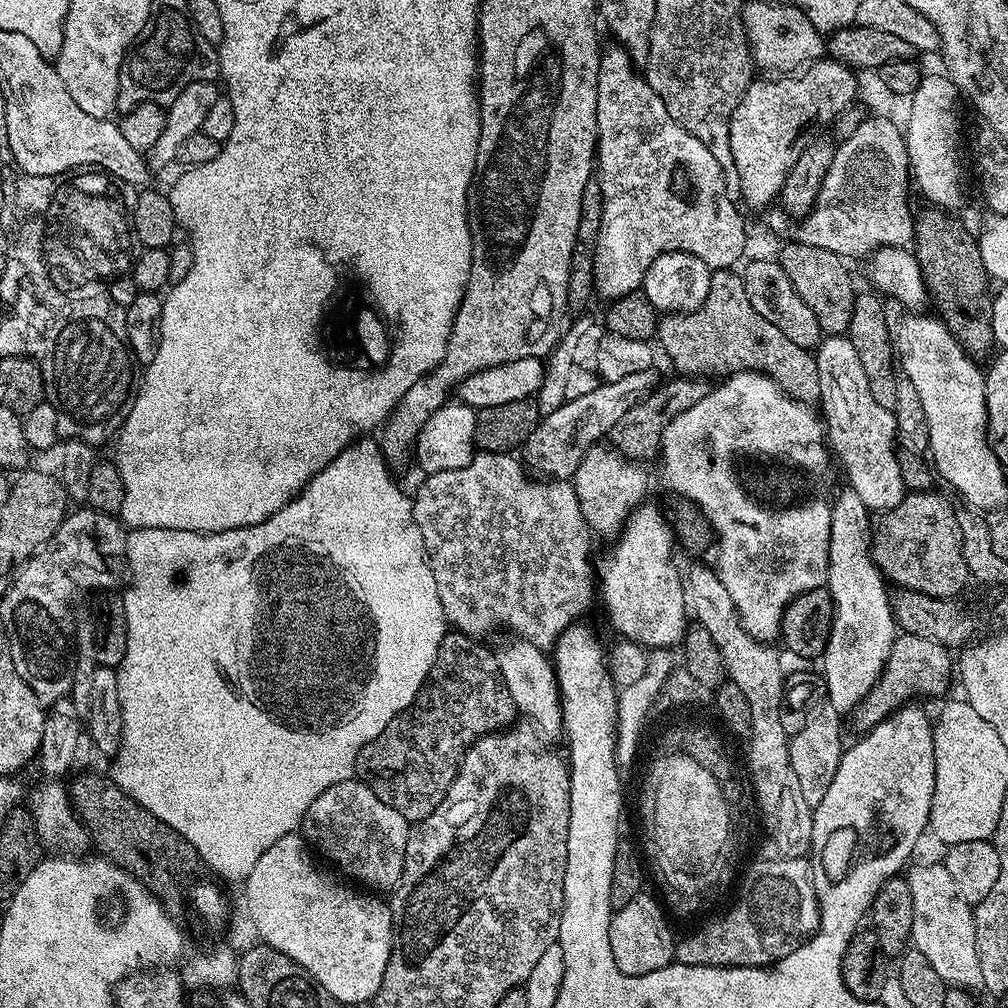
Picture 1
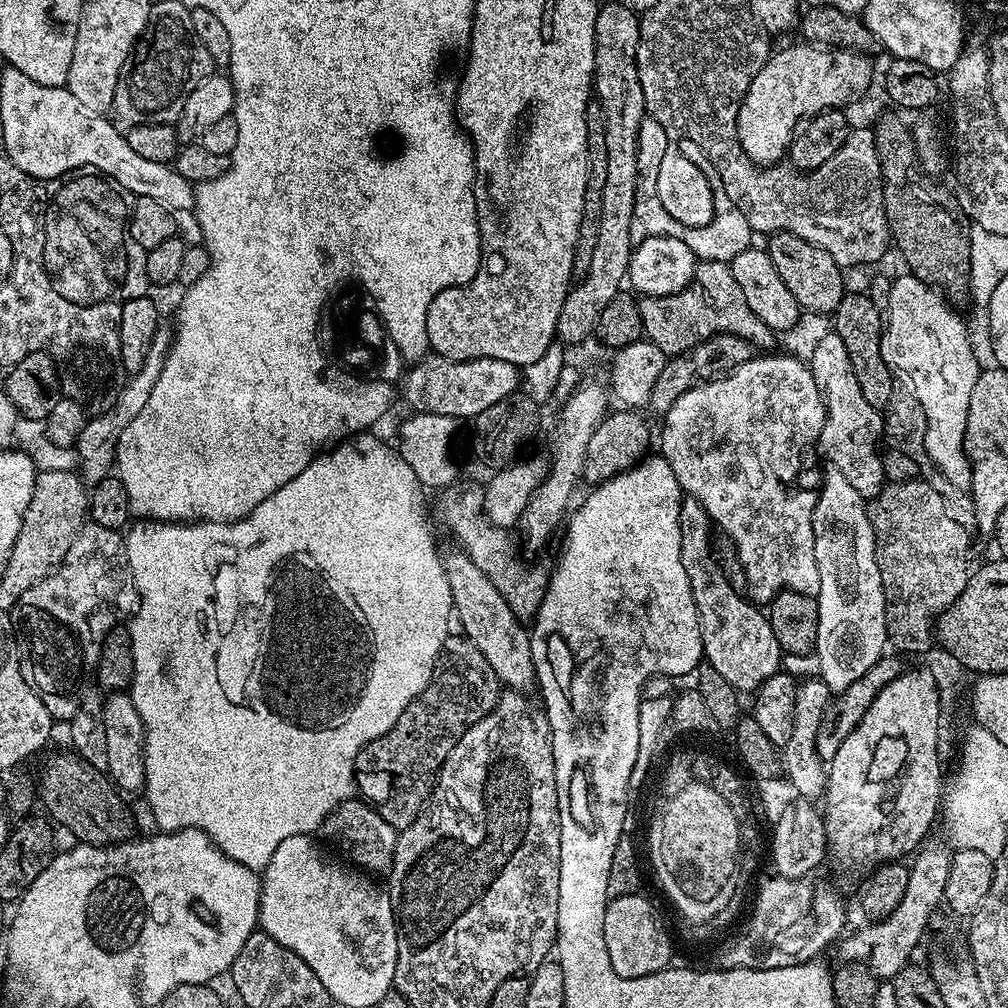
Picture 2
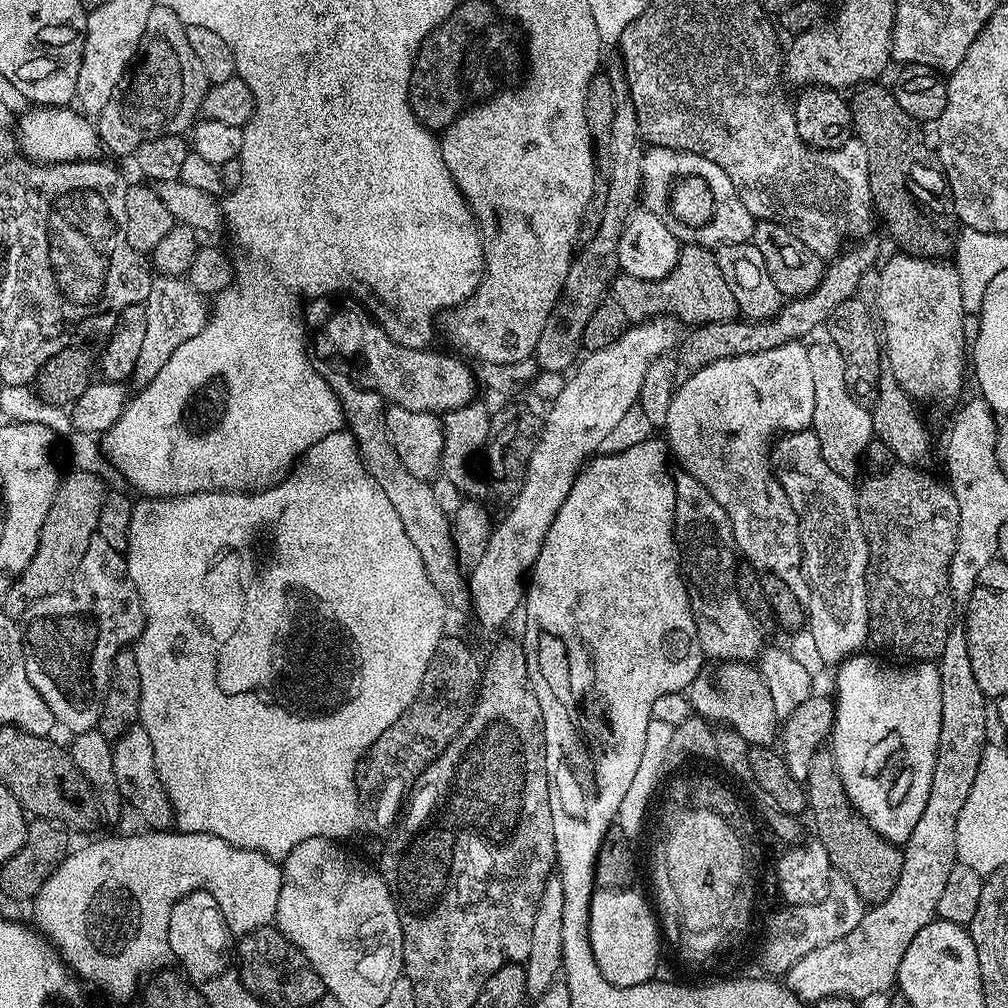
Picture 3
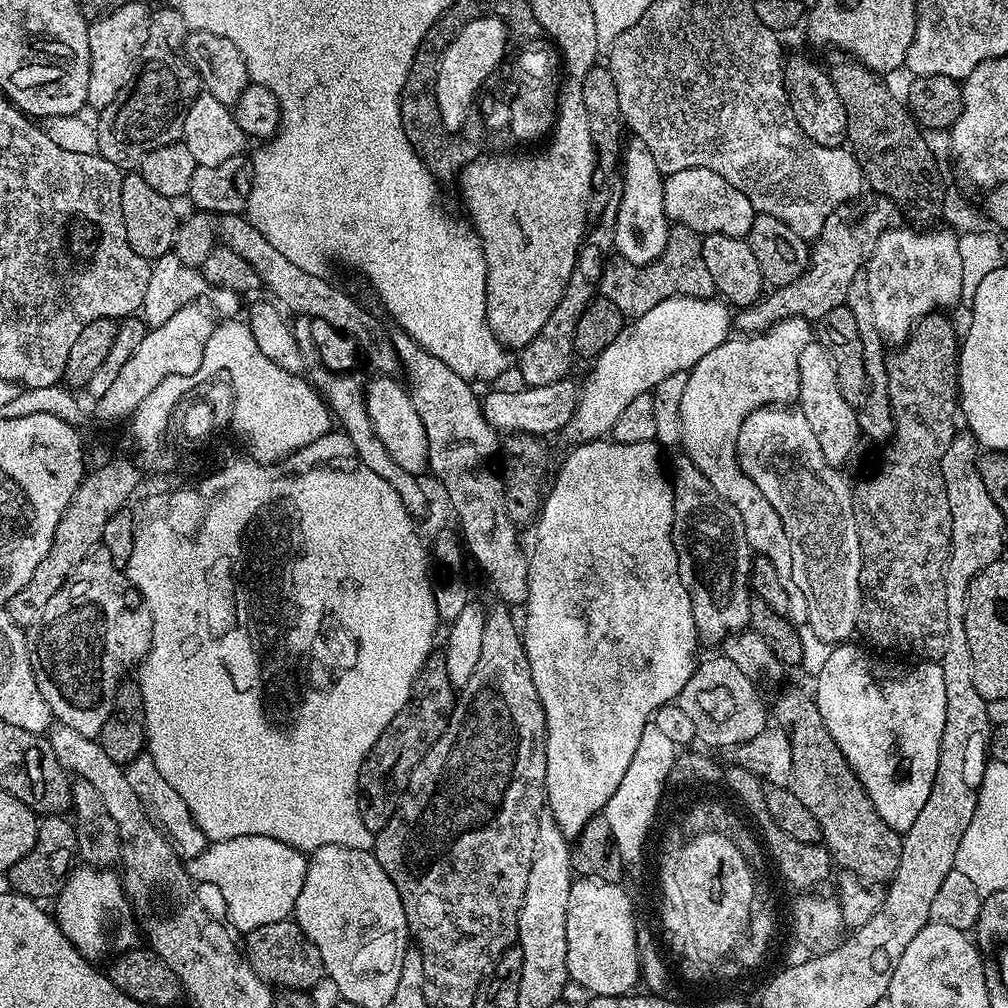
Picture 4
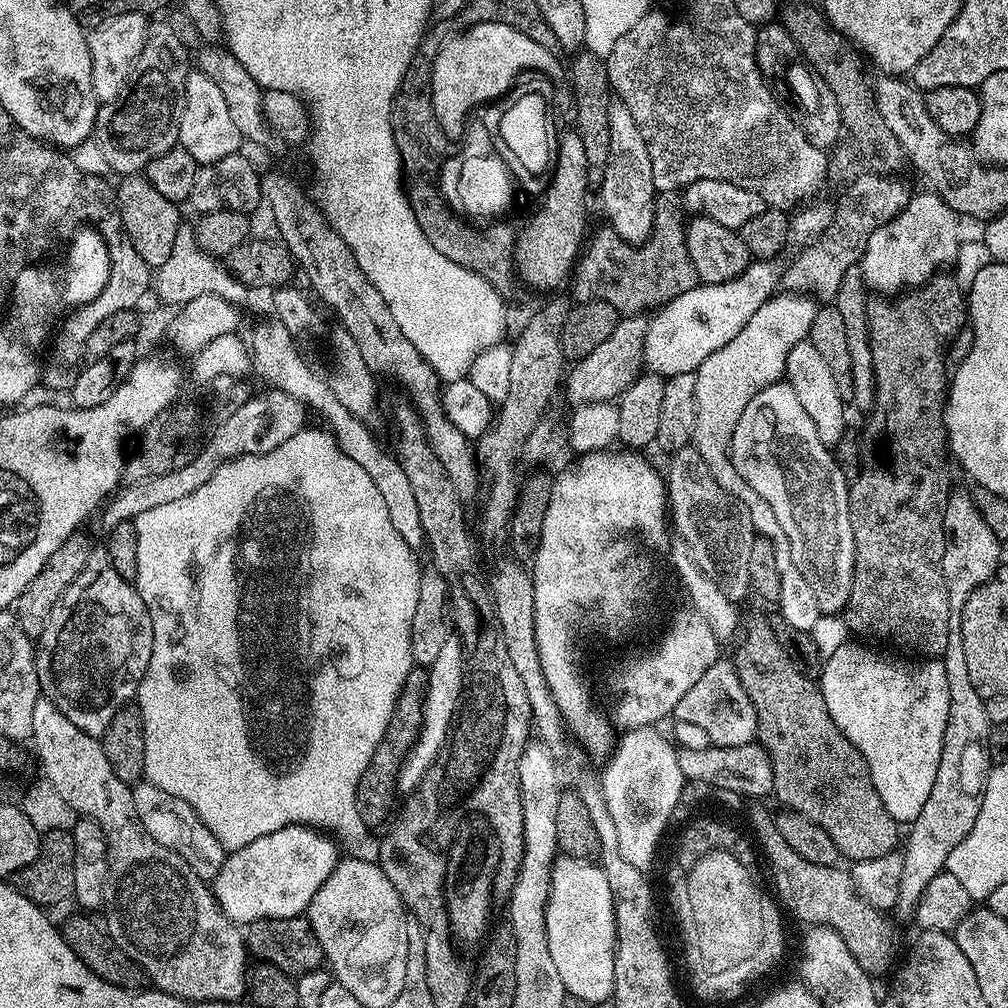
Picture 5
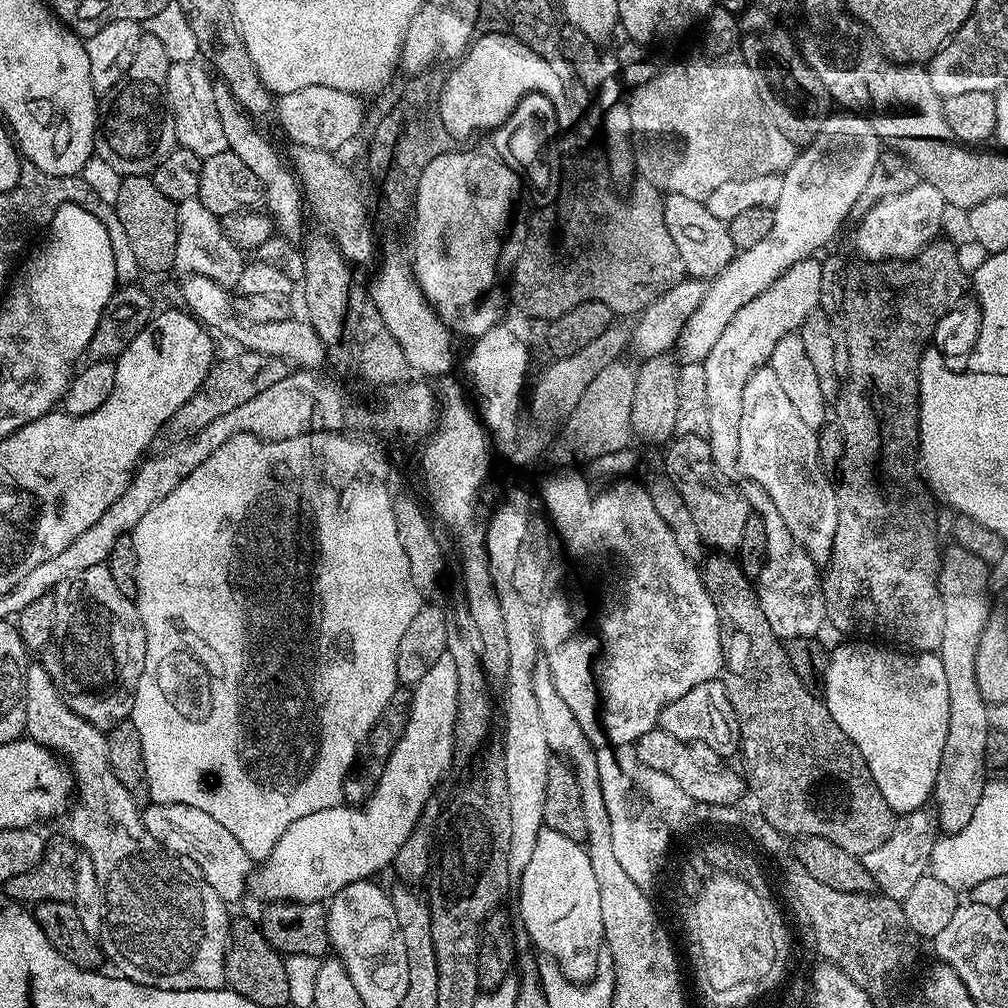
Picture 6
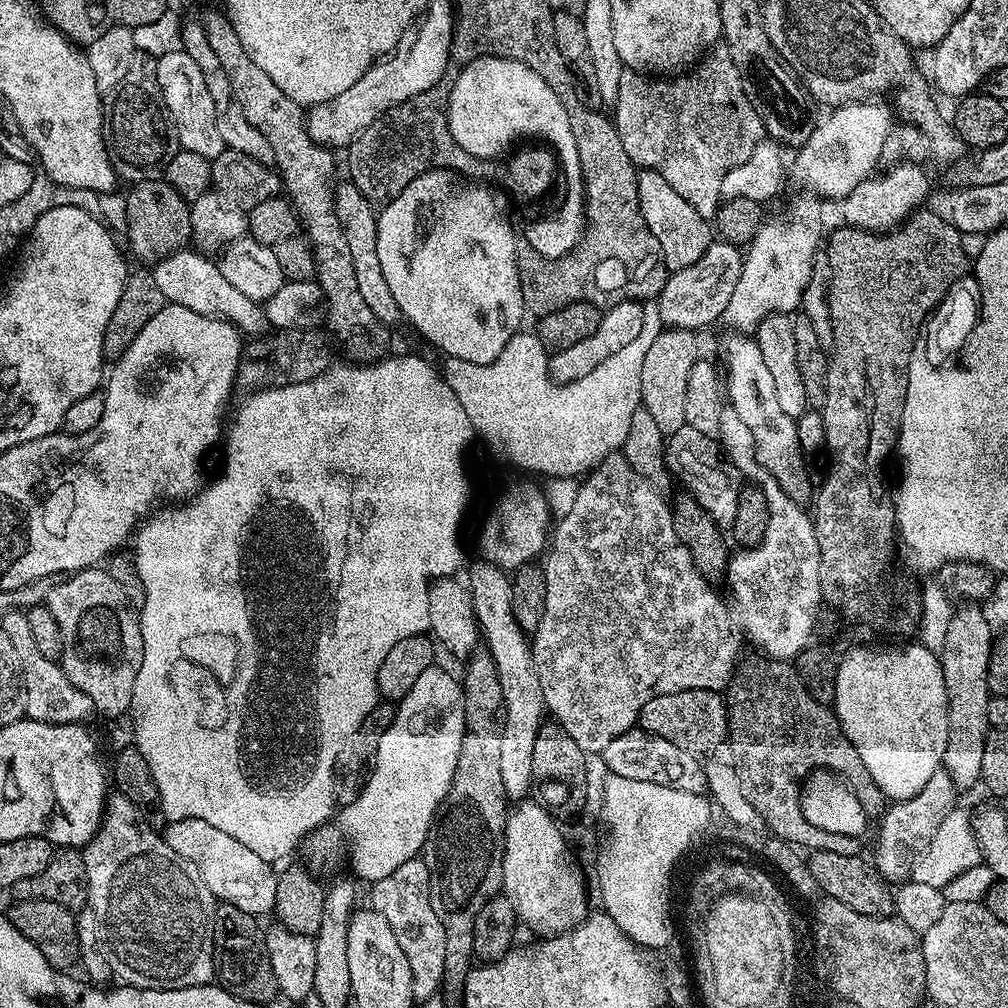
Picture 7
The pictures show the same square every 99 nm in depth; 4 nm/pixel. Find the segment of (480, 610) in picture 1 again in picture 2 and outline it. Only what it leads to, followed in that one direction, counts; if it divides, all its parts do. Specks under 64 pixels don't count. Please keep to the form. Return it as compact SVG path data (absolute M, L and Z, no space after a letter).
M479 487L464 488L461 492L449 491L444 500L440 512L444 515L444 524L452 531L452 536L457 540L463 553L468 555L478 566L490 582L506 598L510 610L521 618L535 617L544 597L544 591L548 589L547 571L540 568L524 569L516 558L516 548L512 545L509 534L503 527L492 524L484 513L483 491Z

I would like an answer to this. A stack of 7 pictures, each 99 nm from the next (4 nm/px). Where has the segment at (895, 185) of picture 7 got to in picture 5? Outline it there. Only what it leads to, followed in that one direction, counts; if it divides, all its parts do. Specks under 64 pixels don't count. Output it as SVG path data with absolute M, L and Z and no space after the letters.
M931 190L917 191L911 202L893 220L880 224L870 234L859 266L864 271L865 285L876 294L900 294L910 286L925 281L931 269L938 264L956 262L962 243L960 228L956 225L958 213L946 206L942 197Z

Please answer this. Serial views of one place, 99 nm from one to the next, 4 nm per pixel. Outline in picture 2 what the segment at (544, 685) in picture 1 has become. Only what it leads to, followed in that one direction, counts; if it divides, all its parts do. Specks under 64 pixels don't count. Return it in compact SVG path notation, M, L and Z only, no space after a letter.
M455 551L447 557L443 557L442 565L447 582L450 584L455 619L457 621L460 619L460 624L464 627L461 628L463 635L467 636L470 642L474 642L474 646L478 646L478 650L482 650L486 662L490 662L490 670L494 670L494 674L505 689L527 693L528 687L533 687L536 684L536 667L530 654L529 629L525 625L524 628L520 625L523 624L521 617L516 616L514 610L510 610L506 598L490 582L488 576L484 575L482 570L474 564L473 560L463 551Z

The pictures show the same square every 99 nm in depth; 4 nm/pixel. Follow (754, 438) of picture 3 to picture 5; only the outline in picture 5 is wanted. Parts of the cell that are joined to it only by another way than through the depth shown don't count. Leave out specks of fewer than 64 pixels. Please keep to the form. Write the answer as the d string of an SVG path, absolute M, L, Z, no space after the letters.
M804 294L773 295L771 300L760 307L758 314L754 314L754 318L750 318L750 322L746 322L746 326L742 326L742 330L738 330L738 334L734 334L734 338L730 338L726 346L722 346L722 350L714 350L714 354L710 354L706 362L702 362L702 366L695 371L696 421L692 435L692 444L702 450L706 470L710 470L714 482L718 482L718 486L731 492L743 504L752 519L752 527L774 546L778 554L778 574L782 578L779 615L790 622L790 626L806 633L811 633L812 627L822 620L818 598L814 598L814 590L806 586L806 578L798 574L798 566L794 566L790 558L790 542L782 531L782 525L778 523L770 502L763 500L742 479L742 474L738 474L732 464L730 449L734 426L738 426L738 418L742 418L746 402L750 402L750 398L754 398L754 394L758 394L766 386L781 383L785 379L786 357L798 342L808 339L817 307L817 301Z

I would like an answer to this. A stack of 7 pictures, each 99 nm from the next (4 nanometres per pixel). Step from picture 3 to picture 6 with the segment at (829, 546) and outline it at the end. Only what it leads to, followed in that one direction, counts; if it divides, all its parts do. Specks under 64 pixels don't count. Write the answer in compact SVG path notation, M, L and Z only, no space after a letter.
M765 366L754 370L754 374L750 374L750 378L746 382L746 388L742 390L742 418L738 422L738 462L740 468L754 482L758 482L758 486L762 486L762 490L766 490L766 494L770 494L770 499L774 501L774 506L778 506L778 514L782 514L782 522L786 522L786 530L790 530L797 542L804 547L806 554L818 566L827 565L828 560L832 556L832 547L834 546L834 529L838 527L838 502L836 498L836 486L833 477L828 477L829 469L821 460L819 450L819 440L817 429L806 426L806 421L795 412L794 406L790 402L790 398L786 398L786 394L782 391L782 382L778 382L778 377L774 375L771 366Z

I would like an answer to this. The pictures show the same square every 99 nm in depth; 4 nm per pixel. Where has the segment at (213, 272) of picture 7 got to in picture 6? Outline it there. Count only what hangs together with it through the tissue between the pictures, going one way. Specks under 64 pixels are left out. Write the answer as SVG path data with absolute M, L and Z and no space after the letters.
M188 274L183 277L184 285L180 292L184 295L183 307L191 312L205 328L213 333L221 332L232 340L237 340L241 349L258 354L270 354L274 358L282 358L290 366L297 369L320 370L329 359L328 350L325 348L320 335L316 333L316 327L309 324L307 319L291 320L285 318L278 322L262 322L251 324L241 320L232 310L233 297L223 287L221 281L211 280L205 276Z

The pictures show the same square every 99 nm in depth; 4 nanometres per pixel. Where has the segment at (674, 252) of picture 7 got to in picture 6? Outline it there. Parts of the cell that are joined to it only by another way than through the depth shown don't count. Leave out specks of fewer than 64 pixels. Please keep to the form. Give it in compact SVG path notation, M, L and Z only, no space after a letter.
M667 193L664 196L664 221L689 277L714 277L736 256L738 250L734 246L734 238L730 238L727 223L714 218L714 214L710 214L707 203L703 200L686 198L686 194Z

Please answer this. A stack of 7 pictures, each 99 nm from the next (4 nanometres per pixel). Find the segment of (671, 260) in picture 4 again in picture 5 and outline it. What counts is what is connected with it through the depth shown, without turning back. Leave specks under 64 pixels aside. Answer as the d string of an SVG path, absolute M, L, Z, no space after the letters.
M672 198L657 199L654 226L645 244L626 242L611 226L603 226L593 236L591 233L574 268L575 299L608 302L621 314L648 314L695 288L694 262L690 262L690 250L686 250L686 212L680 208Z

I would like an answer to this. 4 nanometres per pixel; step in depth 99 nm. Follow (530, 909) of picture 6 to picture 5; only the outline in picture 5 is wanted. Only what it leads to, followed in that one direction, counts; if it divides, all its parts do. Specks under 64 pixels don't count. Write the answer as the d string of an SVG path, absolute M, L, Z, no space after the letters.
M579 854L575 856L557 855L552 864L550 874L550 890L548 891L548 905L546 906L546 942L550 946L550 959L554 962L558 975L562 977L562 986L569 997L581 1000L584 1004L600 1004L611 1001L614 990L614 954L616 953L616 919L614 918L614 898L610 894L610 882L606 882L606 874L601 870L599 863Z

